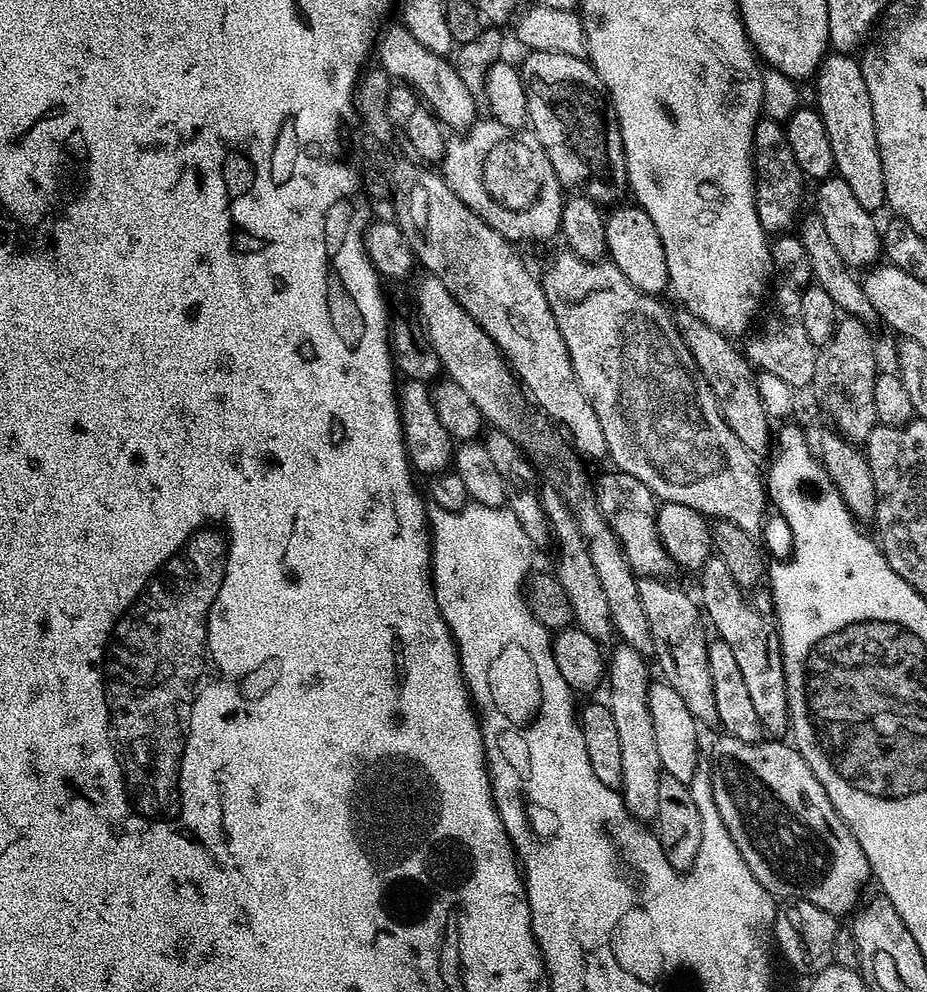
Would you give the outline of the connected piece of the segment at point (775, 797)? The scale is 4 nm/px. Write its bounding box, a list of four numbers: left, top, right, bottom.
[712,734,872,914]

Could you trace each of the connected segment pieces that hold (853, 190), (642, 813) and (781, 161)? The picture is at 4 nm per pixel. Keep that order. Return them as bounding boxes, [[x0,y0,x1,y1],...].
[[814,54,886,214],[606,642,662,822],[754,118,804,234]]

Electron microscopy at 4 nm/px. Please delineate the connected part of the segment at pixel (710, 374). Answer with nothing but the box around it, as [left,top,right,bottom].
[675,310,774,454]

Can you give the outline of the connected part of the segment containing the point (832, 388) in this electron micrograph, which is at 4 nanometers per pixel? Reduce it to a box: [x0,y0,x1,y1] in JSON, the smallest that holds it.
[811,315,878,446]

